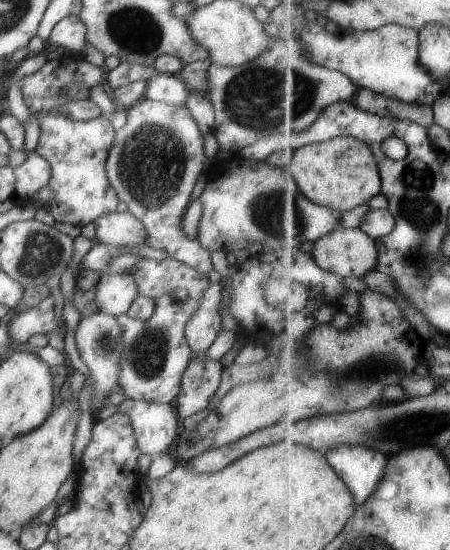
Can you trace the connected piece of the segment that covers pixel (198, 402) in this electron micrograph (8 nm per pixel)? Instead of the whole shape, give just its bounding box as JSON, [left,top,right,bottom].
[173,357,223,421]

